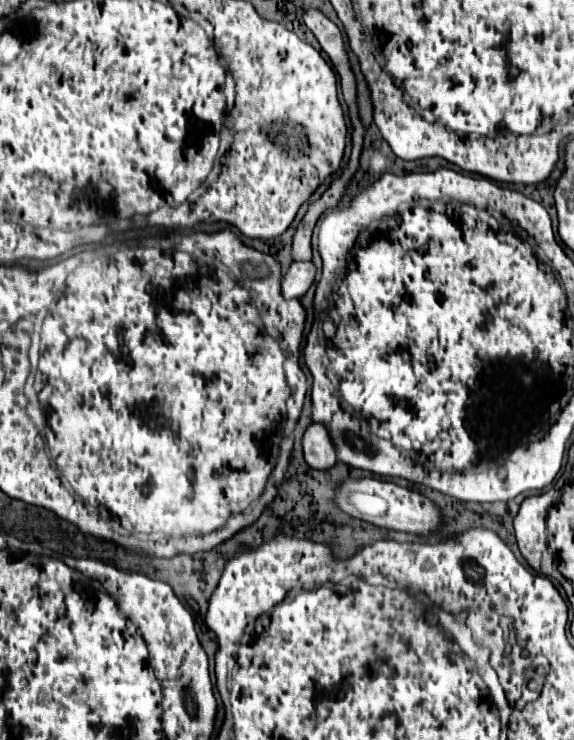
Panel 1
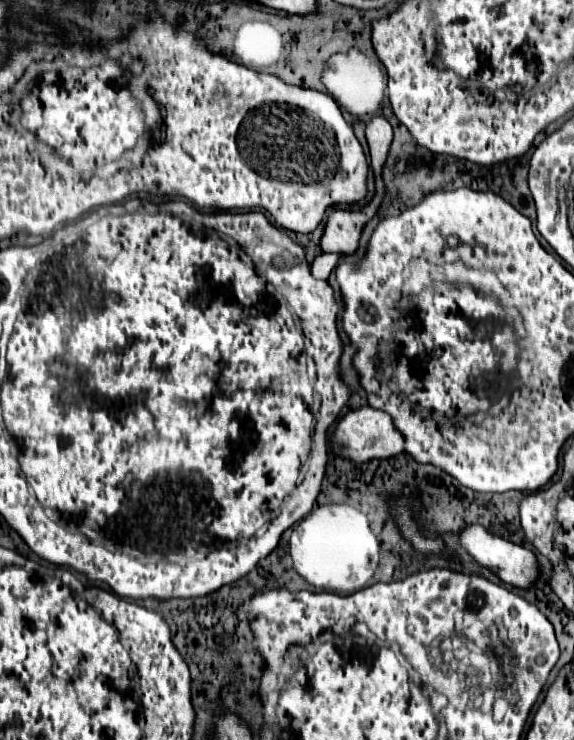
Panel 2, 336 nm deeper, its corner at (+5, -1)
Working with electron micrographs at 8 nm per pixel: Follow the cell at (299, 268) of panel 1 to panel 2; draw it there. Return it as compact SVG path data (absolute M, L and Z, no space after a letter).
M321 254L321 256L317 256L315 262L311 264L313 276L321 278L321 280L327 280L329 274L337 268L337 264L339 264L341 258L343 258L341 254Z

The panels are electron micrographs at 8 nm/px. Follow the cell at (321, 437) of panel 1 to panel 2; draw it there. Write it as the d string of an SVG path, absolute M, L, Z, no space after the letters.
M371 406L353 410L347 416L343 416L339 426L335 428L335 434L331 436L331 450L337 456L343 456L355 462L367 462L371 458L391 458L391 456L401 454L403 446L405 446L403 434L395 430L393 418L387 412L375 410Z

